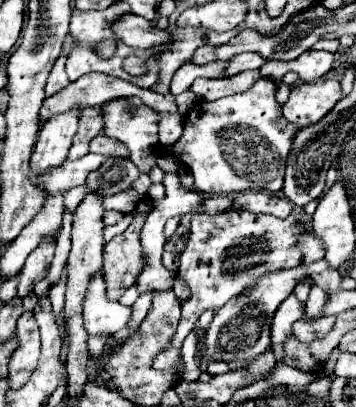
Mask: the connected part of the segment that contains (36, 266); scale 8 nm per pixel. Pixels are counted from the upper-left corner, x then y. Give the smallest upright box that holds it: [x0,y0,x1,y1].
[18,239,54,297]

